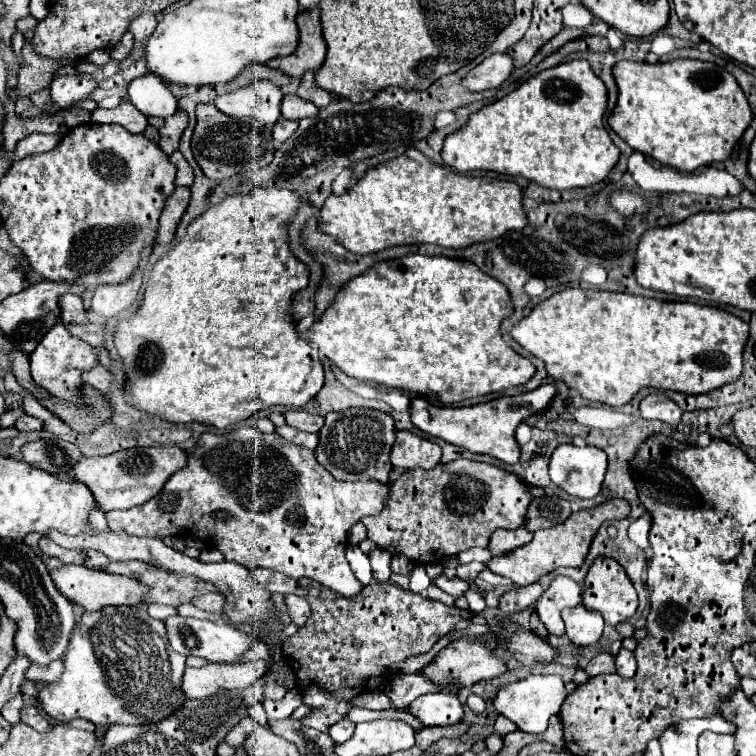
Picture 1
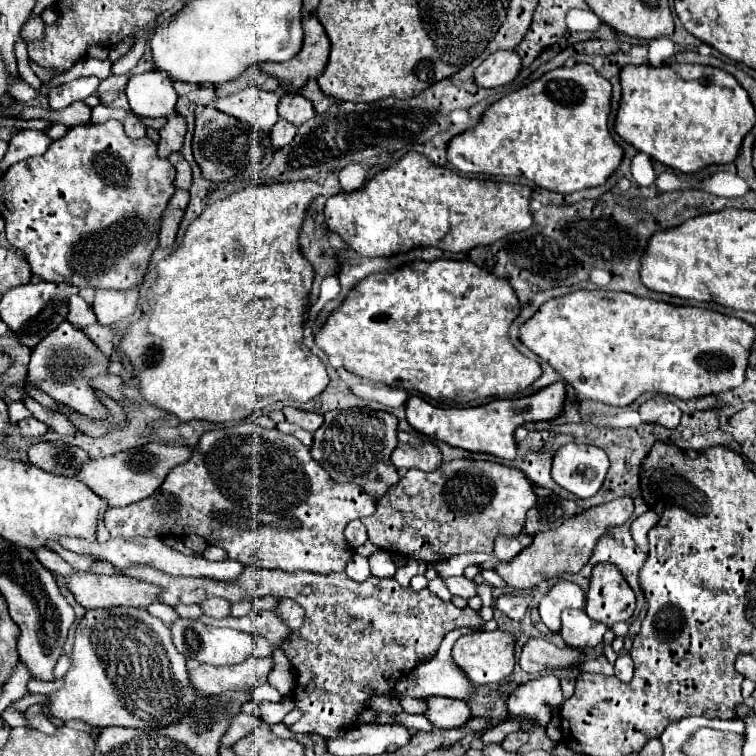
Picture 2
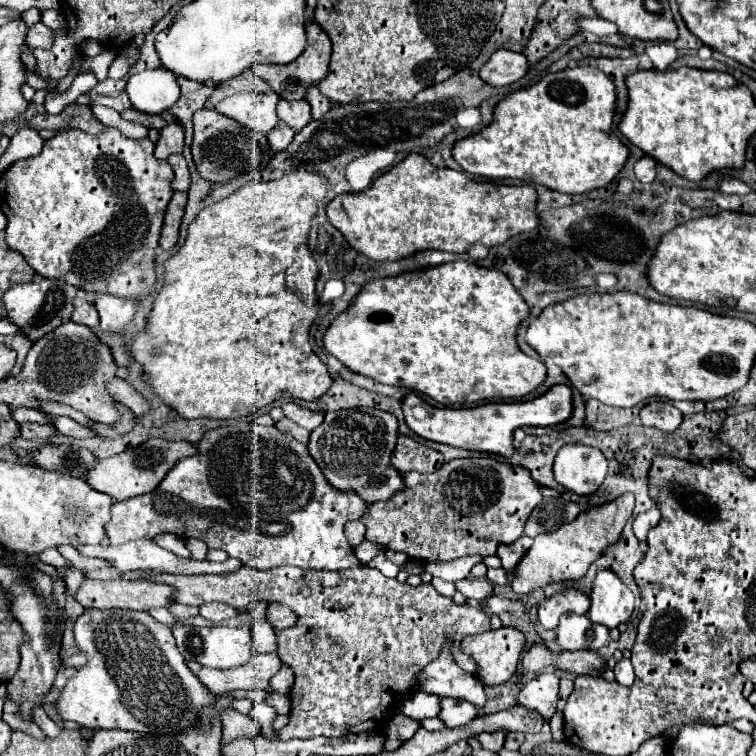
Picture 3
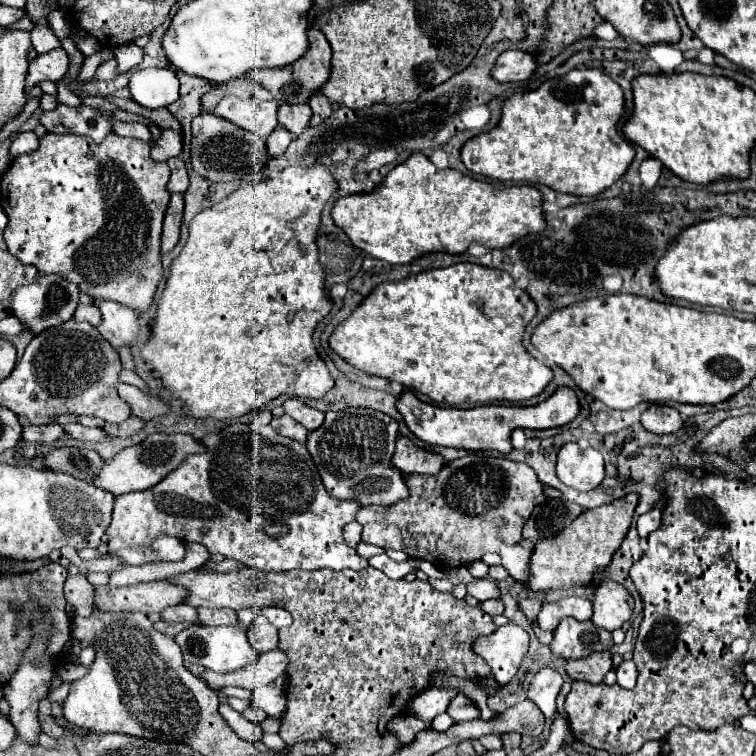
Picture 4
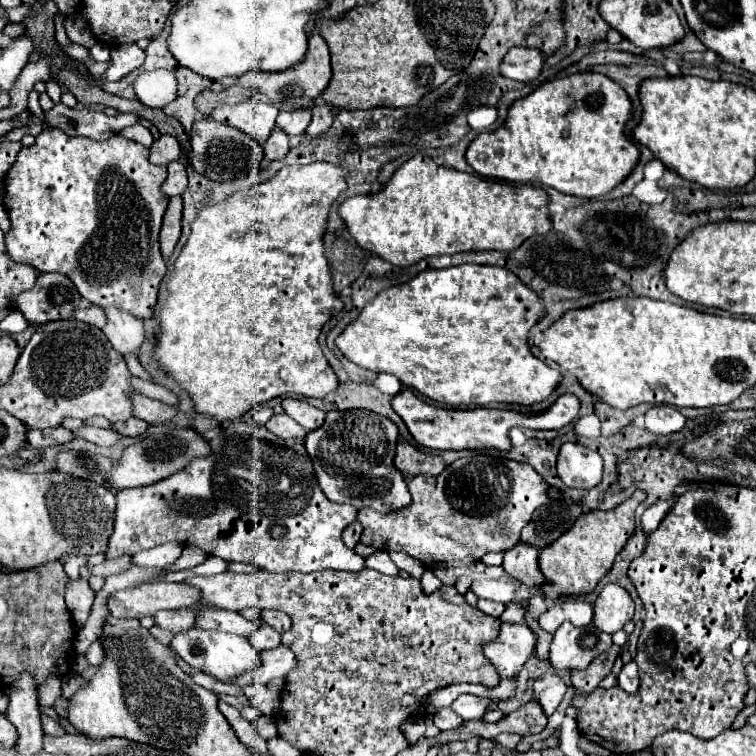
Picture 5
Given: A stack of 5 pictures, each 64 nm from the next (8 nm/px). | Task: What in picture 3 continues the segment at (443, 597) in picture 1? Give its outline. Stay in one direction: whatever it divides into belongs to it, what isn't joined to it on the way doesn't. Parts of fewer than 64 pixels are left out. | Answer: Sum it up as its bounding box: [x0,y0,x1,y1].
[430,578,456,598]

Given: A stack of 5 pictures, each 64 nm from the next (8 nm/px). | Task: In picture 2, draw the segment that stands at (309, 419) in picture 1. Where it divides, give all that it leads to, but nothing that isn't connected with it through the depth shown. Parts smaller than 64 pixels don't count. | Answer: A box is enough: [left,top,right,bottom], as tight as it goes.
[282,406,324,432]

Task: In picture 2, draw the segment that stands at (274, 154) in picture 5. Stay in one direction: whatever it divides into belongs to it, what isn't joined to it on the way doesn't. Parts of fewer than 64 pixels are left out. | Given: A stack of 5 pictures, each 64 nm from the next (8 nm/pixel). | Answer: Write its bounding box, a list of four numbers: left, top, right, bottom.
[270,120,296,148]

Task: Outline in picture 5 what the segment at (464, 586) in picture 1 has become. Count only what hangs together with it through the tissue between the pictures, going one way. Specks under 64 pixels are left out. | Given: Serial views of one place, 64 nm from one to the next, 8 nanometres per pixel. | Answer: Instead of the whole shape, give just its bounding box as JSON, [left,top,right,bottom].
[472,578,514,604]

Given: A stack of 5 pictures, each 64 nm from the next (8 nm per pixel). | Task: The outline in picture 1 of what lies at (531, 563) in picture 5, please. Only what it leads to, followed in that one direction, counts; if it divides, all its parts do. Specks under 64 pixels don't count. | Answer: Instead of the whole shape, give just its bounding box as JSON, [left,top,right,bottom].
[490,526,532,556]

